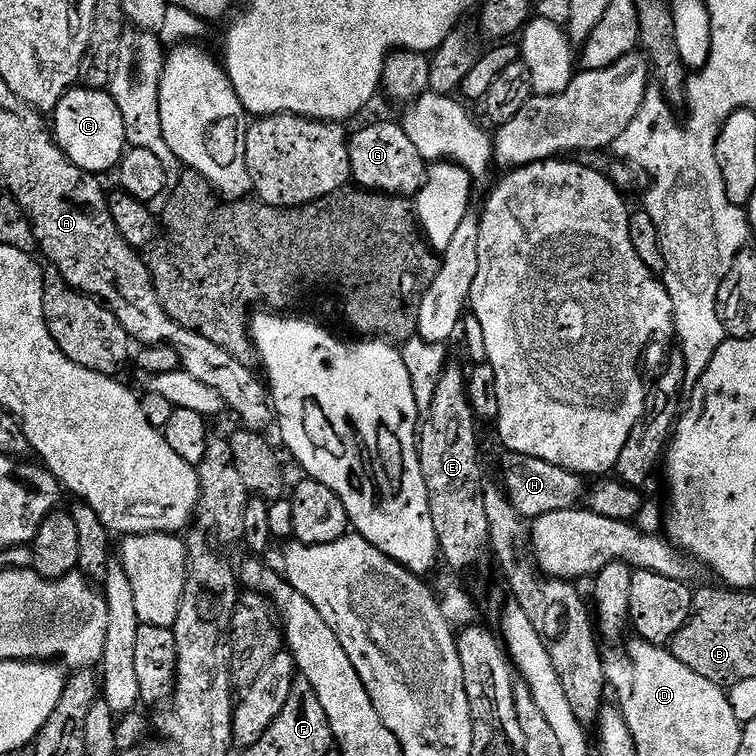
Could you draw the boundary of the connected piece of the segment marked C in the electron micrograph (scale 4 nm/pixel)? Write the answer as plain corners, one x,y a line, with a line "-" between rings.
74,86
56,104
50,116
53,139
68,160
86,174
101,174
119,165
127,149
124,119
112,94
105,89

